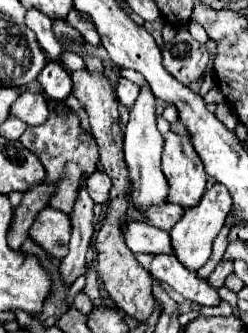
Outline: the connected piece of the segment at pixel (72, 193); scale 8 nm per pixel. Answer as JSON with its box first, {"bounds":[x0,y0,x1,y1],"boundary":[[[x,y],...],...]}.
{"bounds":[20,108,98,216],"boundary":[[[68,108],[62,114],[52,110],[48,120],[42,126],[28,126],[26,132],[20,136],[20,142],[24,148],[34,152],[42,162],[42,166],[46,170],[46,178],[41,184],[50,182],[54,184],[54,194],[52,194],[48,206],[70,216],[84,176],[88,178],[96,170],[96,162],[98,162],[96,142],[92,140],[92,136],[86,130],[80,128],[80,118]]]}

